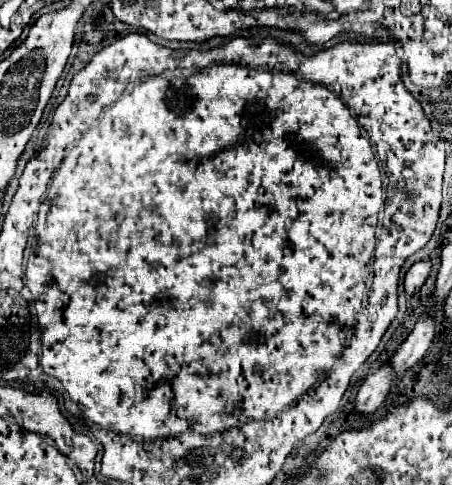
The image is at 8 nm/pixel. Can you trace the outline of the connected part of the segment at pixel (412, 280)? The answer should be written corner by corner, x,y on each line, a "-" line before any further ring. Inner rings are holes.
418,261
414,263
408,271
406,271
406,277
404,277
404,291
408,295
414,295
426,281
428,273
430,273
430,267
432,263
430,261

